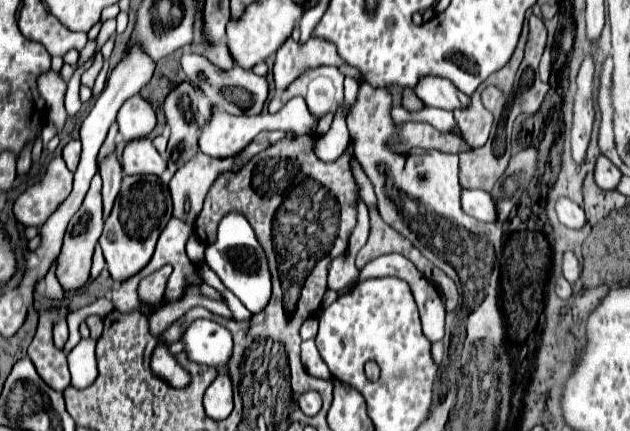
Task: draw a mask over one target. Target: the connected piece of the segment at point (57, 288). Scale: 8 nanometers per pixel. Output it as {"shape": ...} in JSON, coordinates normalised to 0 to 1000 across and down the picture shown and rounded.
{"shape":[[[87,601],[84,615],[81,615],[81,624],[78,624],[68,657],[73,689],[97,701],[102,694],[102,675],[87,640],[89,613],[90,601]]]}

